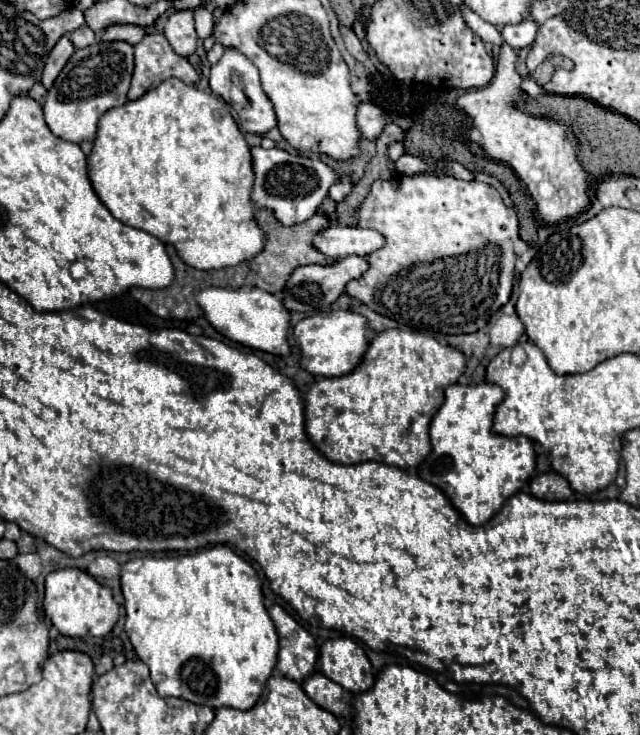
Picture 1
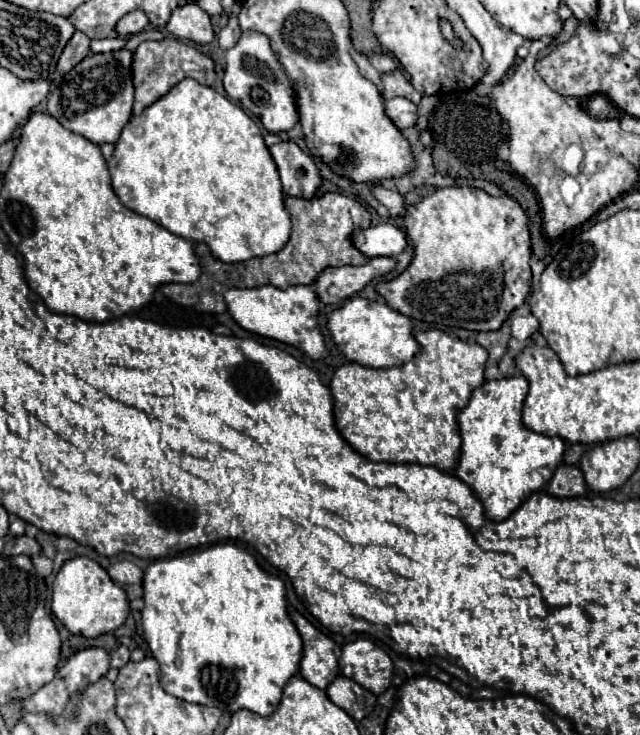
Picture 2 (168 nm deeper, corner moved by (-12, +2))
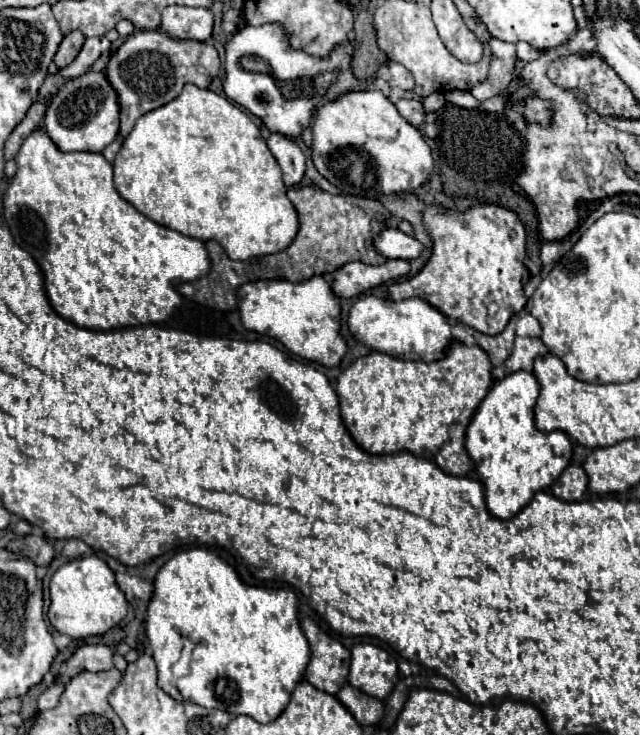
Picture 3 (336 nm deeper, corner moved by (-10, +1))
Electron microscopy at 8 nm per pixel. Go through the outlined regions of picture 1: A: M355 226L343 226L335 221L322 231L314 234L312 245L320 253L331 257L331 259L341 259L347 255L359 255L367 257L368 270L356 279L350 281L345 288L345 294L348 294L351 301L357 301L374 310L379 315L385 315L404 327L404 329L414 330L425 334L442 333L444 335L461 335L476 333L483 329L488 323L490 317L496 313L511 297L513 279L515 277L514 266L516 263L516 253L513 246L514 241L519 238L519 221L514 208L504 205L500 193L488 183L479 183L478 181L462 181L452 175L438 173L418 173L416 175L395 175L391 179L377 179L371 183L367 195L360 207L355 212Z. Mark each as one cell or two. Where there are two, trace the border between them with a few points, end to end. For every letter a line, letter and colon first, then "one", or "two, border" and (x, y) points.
A: two, border (355, 226), (373, 228), (384, 239), (382, 246), (366, 256)

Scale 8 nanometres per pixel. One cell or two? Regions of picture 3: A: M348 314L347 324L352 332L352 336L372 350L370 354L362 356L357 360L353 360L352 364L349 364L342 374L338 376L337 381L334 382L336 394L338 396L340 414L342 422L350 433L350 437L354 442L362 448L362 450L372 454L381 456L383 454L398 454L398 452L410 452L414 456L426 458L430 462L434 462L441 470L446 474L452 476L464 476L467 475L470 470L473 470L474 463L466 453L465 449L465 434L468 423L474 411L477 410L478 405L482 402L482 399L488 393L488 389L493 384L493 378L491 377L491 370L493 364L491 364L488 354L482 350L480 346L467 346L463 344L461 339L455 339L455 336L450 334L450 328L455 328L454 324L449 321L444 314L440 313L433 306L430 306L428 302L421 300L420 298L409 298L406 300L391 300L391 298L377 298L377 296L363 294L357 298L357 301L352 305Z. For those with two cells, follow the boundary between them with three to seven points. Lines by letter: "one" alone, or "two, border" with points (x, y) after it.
A: two, border (454, 338), (441, 356), (432, 361), (408, 361), (379, 351), (372, 351)

